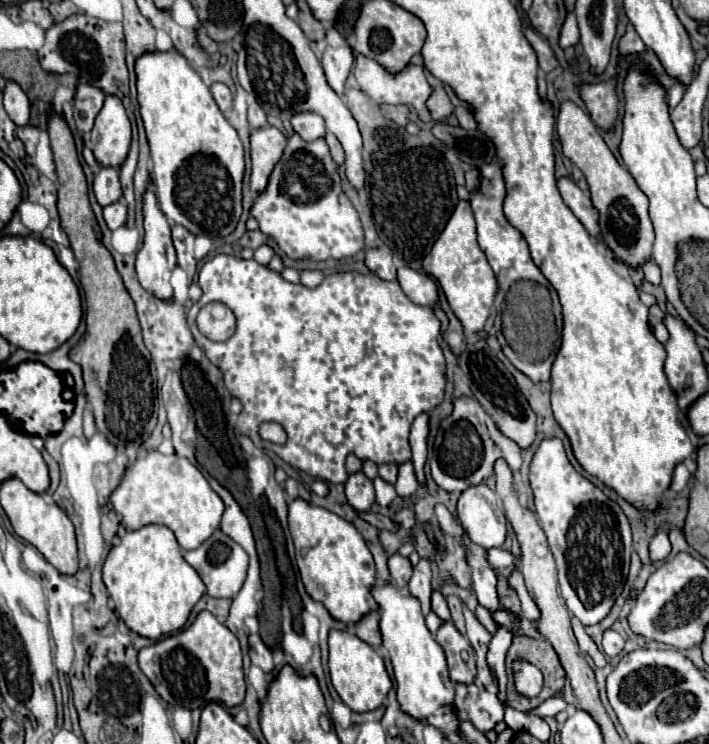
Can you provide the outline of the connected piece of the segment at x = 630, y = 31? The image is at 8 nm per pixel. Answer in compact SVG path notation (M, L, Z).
M629 25L625 37L619 41L619 51L621 53L629 53L629 55L641 55L645 51L645 45L641 41L641 37L635 33L635 29Z

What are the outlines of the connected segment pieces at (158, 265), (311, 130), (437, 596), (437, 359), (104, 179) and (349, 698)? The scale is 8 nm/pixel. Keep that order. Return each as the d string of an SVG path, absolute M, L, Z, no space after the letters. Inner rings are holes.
M145 189L145 193L143 193L143 229L145 229L145 237L143 237L141 249L137 253L139 281L149 293L157 295L159 299L171 299L173 287L169 283L169 277L177 265L177 255L175 255L173 241L171 241L171 225L167 223L165 215L161 213L155 193L151 189Z
M317 113L293 115L291 117L291 125L293 125L295 133L303 141L315 141L315 139L323 139L325 137L325 123Z
M433 591L431 605L433 605L433 613L435 613L441 621L449 621L449 619L451 619L449 609L447 609L447 601L445 601L445 597L443 597L439 591Z
M215 255L211 261L207 261L201 271L199 271L199 285L203 289L201 299L189 309L187 313L187 325L195 337L195 341L199 345L203 345L209 361L213 365L217 365L223 371L223 379L225 379L225 387L229 389L229 393L241 401L243 411L239 415L237 421L237 429L249 437L259 449L271 449L275 451L285 463L289 463L291 467L297 467L301 471L305 471L311 477L319 477L323 481L329 483L343 483L345 481L345 457L349 453L353 453L355 457L359 457L361 461L373 461L377 465L381 463L407 463L411 461L411 447L409 447L409 429L413 419L423 413L423 411L431 411L435 409L445 395L445 357L443 351L439 347L439 321L433 315L431 307L421 307L415 305L401 289L399 281L383 281L373 273L357 273L357 271L345 271L345 273L333 273L327 277L327 287L315 287L315 289L307 289L303 285L295 285L289 283L285 279L241 279L241 259L233 257L233 255ZM211 301L221 301L225 303L233 315L237 317L237 331L231 339L223 341L223 343L215 343L211 339L207 339L205 335L199 333L197 325L195 325L195 317L199 313L201 307L205 307ZM263 421L275 421L279 425L283 425L283 429L287 431L287 443L285 445L275 445L269 441L263 441L257 433L259 425Z
M115 167L101 169L93 181L93 193L101 207L115 203L123 195L121 185L119 185L119 171Z
M331 631L329 633L329 673L331 683L341 697L341 701L355 713L365 713L377 709L393 687L385 663L379 653L361 641L353 631Z

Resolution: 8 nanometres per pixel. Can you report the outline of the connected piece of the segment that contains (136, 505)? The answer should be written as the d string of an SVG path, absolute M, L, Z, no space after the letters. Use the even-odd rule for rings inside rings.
M151 451L147 457L137 459L133 467L123 475L119 487L111 495L115 511L121 515L121 523L129 531L137 531L147 525L169 527L181 549L197 549L219 527L225 505L223 499L211 489L203 473L185 457L161 455Z

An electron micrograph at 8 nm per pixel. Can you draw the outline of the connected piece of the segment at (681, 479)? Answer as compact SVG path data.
M679 463L677 467L675 467L675 473L673 473L673 481L671 481L671 491L675 491L675 493L681 493L685 487L687 487L687 483L691 479L691 473L689 469L685 467L683 463Z

